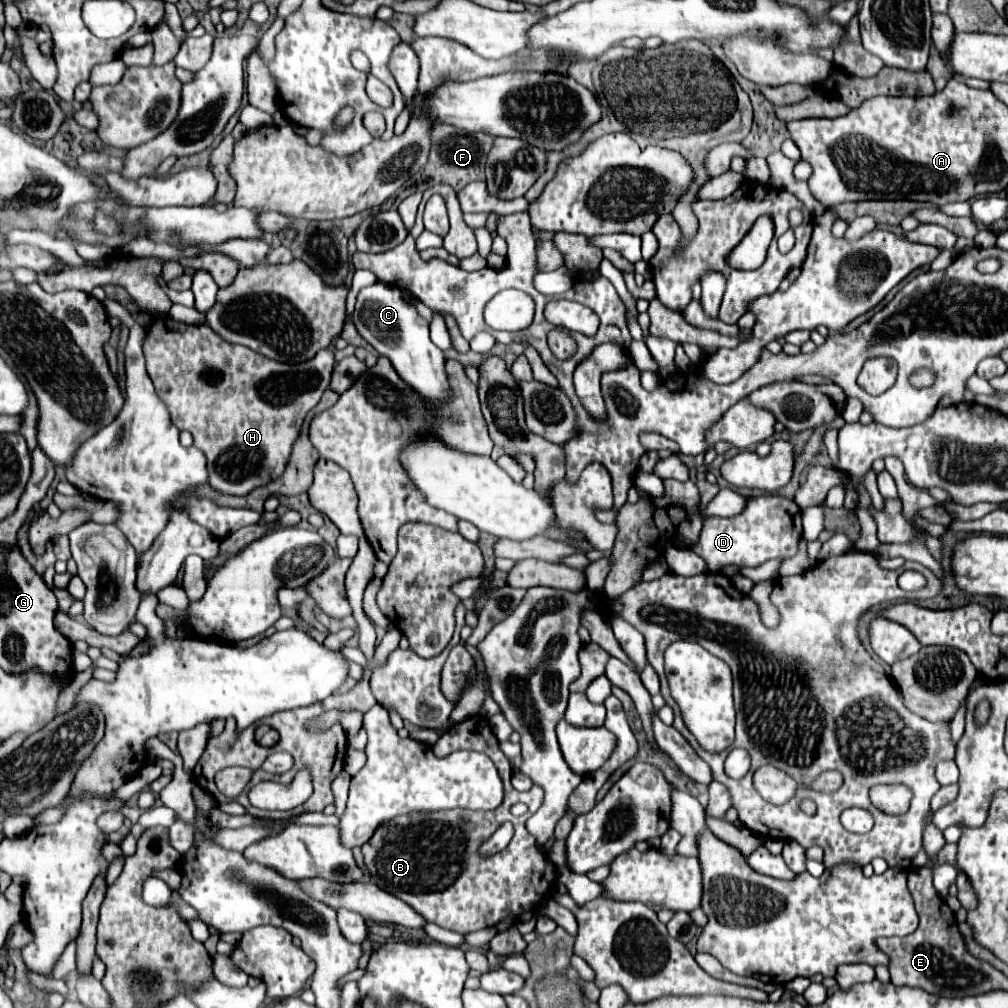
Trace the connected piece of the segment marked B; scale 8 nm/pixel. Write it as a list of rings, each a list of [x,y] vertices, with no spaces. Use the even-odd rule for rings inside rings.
[[[481,714],[453,724],[431,750],[439,758],[457,750],[477,750],[487,754],[501,774],[505,798],[497,810],[417,812],[381,824],[371,840],[361,846],[365,866],[375,878],[375,884],[401,898],[427,922],[435,922],[437,926],[459,934],[491,928],[507,916],[519,916],[523,910],[537,906],[549,896],[555,882],[553,862],[539,850],[535,838],[525,830],[527,818],[541,806],[543,790],[533,786],[529,792],[517,792],[511,786],[511,764],[501,752],[489,720]],[[515,802],[527,804],[529,810],[525,816],[511,816],[509,808]],[[507,820],[515,826],[515,836],[509,846],[491,858],[481,858],[477,854],[481,842]]]

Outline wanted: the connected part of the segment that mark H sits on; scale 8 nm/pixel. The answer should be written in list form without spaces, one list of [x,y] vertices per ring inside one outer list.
[[[157,316],[155,322],[151,324],[151,330],[147,332],[147,338],[145,338],[145,360],[147,360],[147,372],[157,388],[157,394],[159,398],[165,402],[169,414],[171,414],[171,422],[173,426],[177,426],[179,430],[189,430],[191,436],[193,436],[193,444],[205,454],[207,458],[207,472],[209,472],[209,484],[211,488],[219,490],[219,492],[225,492],[225,494],[249,494],[249,490],[257,488],[257,486],[263,486],[265,482],[277,478],[283,474],[285,470],[285,464],[287,464],[287,458],[291,454],[291,448],[293,448],[293,442],[297,440],[299,436],[299,428],[303,424],[303,418],[307,416],[307,412],[321,400],[321,394],[325,392],[325,388],[329,386],[329,378],[331,378],[331,370],[333,370],[333,364],[335,364],[335,358],[333,358],[333,352],[331,350],[321,350],[317,352],[315,358],[307,360],[307,362],[301,362],[301,364],[285,364],[285,362],[277,362],[277,360],[271,360],[271,358],[265,358],[257,352],[253,352],[251,348],[245,348],[245,346],[235,346],[235,344],[229,344],[229,342],[223,342],[221,336],[217,336],[207,324],[201,324],[201,326],[193,326],[193,324],[183,324],[183,322],[175,322],[171,320],[169,316]]]

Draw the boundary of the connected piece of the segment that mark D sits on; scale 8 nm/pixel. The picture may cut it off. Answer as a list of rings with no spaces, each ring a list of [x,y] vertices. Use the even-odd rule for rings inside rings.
[[[761,494],[751,498],[745,512],[739,516],[705,518],[701,540],[697,546],[693,546],[693,552],[699,554],[713,572],[721,572],[721,568],[727,564],[755,568],[771,558],[791,558],[797,554],[797,544],[801,538],[799,520],[801,510],[793,500],[787,500],[781,494]]]

